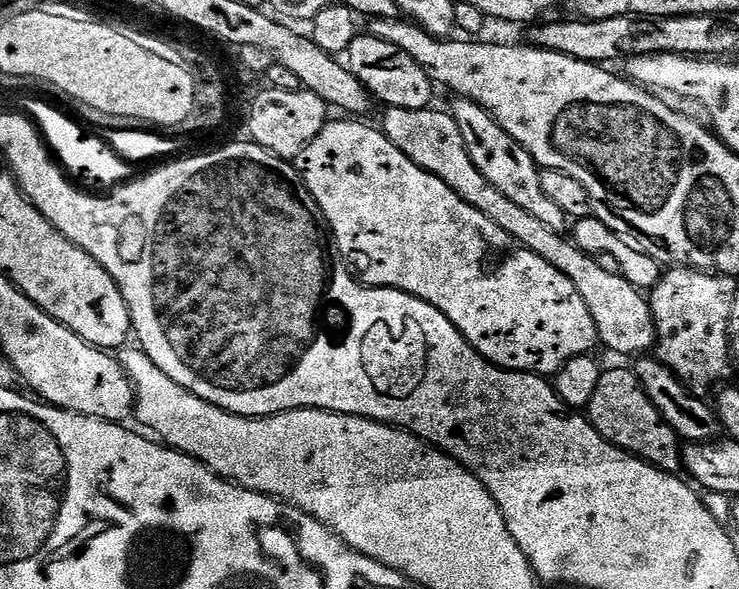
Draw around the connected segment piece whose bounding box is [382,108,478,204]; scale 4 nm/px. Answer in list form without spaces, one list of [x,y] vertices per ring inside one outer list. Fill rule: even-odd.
[[[388,108],[385,111],[382,131],[388,141],[410,162],[414,162],[423,172],[429,172],[450,186],[467,204],[472,201],[472,172],[478,170],[474,162],[470,162],[470,154],[466,150],[466,142],[462,142],[462,130],[458,130],[458,122],[447,112],[432,112],[428,108],[422,110],[402,110]]]

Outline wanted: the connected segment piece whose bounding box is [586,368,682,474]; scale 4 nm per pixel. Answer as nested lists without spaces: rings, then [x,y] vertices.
[[[624,368],[601,371],[598,390],[594,390],[594,398],[590,398],[586,416],[603,440],[615,444],[623,452],[639,456],[664,472],[676,474],[681,471],[681,437],[658,414],[650,398],[646,398],[635,371],[628,369],[627,372]]]

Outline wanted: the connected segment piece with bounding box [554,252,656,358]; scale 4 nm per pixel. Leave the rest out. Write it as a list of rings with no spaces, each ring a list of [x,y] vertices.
[[[584,252],[582,258],[578,258],[578,264],[556,264],[554,270],[566,274],[566,278],[574,282],[574,290],[578,290],[582,302],[586,302],[586,310],[590,310],[590,318],[594,318],[599,343],[620,356],[639,357],[656,343],[651,303],[645,293],[635,288],[623,274],[617,274],[611,267],[603,268],[600,264],[603,263],[597,257]]]

